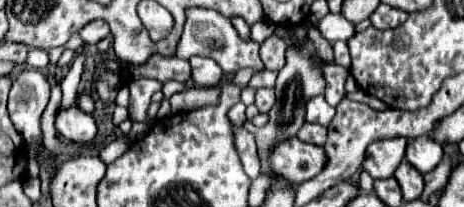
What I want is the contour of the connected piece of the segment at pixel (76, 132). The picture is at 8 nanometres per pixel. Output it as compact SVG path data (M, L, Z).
M77 107L65 109L57 113L57 121L55 121L57 131L65 137L71 139L79 145L89 145L93 143L95 135L97 135L97 125L95 119L89 113L79 111Z

